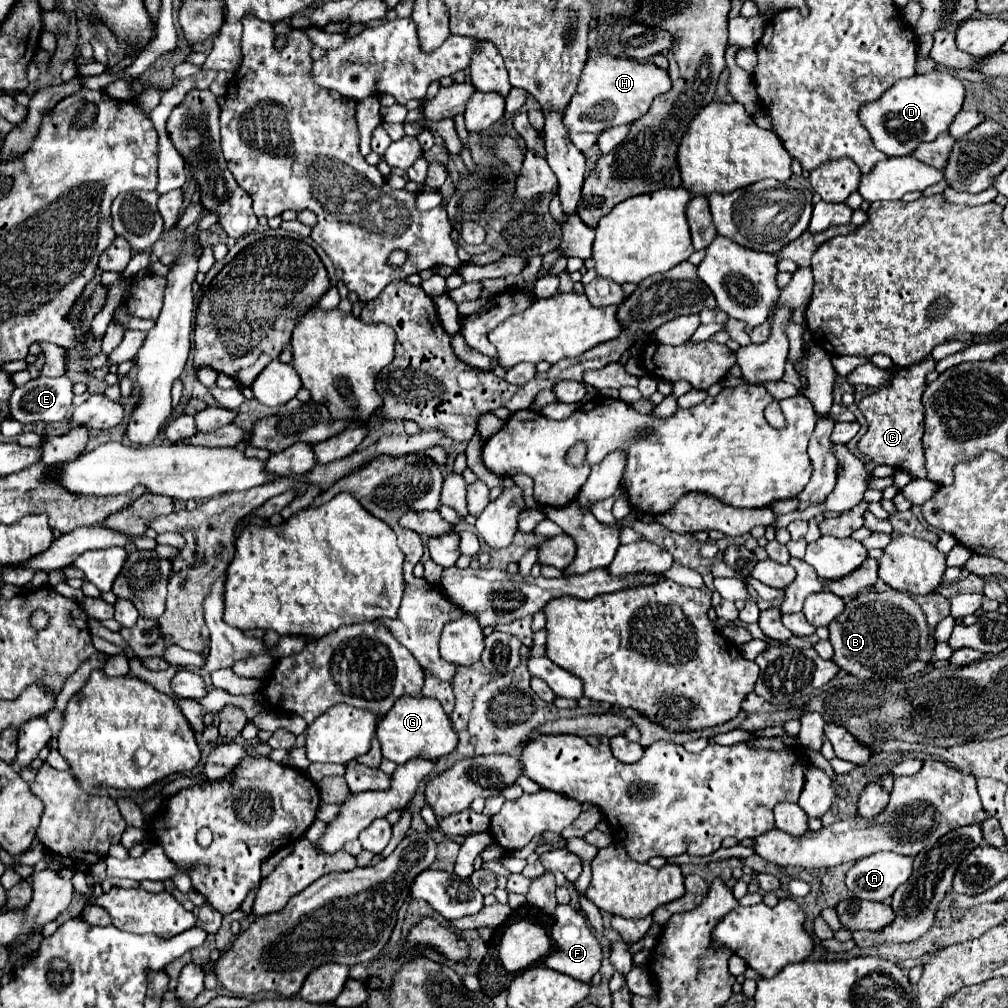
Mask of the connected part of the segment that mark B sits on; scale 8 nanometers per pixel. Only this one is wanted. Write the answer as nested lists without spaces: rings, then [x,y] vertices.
[[[888,588],[886,592],[864,592],[856,596],[828,626],[830,644],[834,648],[834,662],[856,678],[904,678],[920,672],[932,660],[932,648],[936,646],[934,628],[946,616],[948,600],[936,592],[928,596],[912,596],[906,592],[896,592],[892,588]]]

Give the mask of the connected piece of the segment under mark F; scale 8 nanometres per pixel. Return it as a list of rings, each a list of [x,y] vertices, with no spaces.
[[[558,906],[554,912],[554,926],[550,930],[552,940],[556,944],[556,952],[544,960],[548,968],[554,968],[560,974],[572,976],[580,982],[590,982],[590,978],[600,970],[602,964],[602,946],[592,934],[586,916],[580,910],[574,910],[572,906]]]

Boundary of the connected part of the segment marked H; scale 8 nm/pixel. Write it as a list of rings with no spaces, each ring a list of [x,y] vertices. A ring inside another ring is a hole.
[[[608,54],[588,58],[576,94],[572,96],[568,108],[564,110],[564,124],[570,132],[574,146],[584,152],[596,144],[598,134],[608,128],[632,124],[636,118],[642,118],[652,100],[670,90],[668,70],[662,70],[648,62],[620,60]]]

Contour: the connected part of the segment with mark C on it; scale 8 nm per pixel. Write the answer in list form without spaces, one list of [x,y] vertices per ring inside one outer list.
[[[928,356],[924,364],[912,364],[900,368],[892,382],[868,396],[858,404],[862,416],[868,422],[868,432],[860,438],[858,448],[862,454],[872,458],[876,464],[888,464],[898,470],[906,470],[916,478],[926,478],[924,452],[922,452],[922,434],[924,434],[924,410],[922,410],[922,392],[926,388],[924,378],[936,368],[936,360]]]

